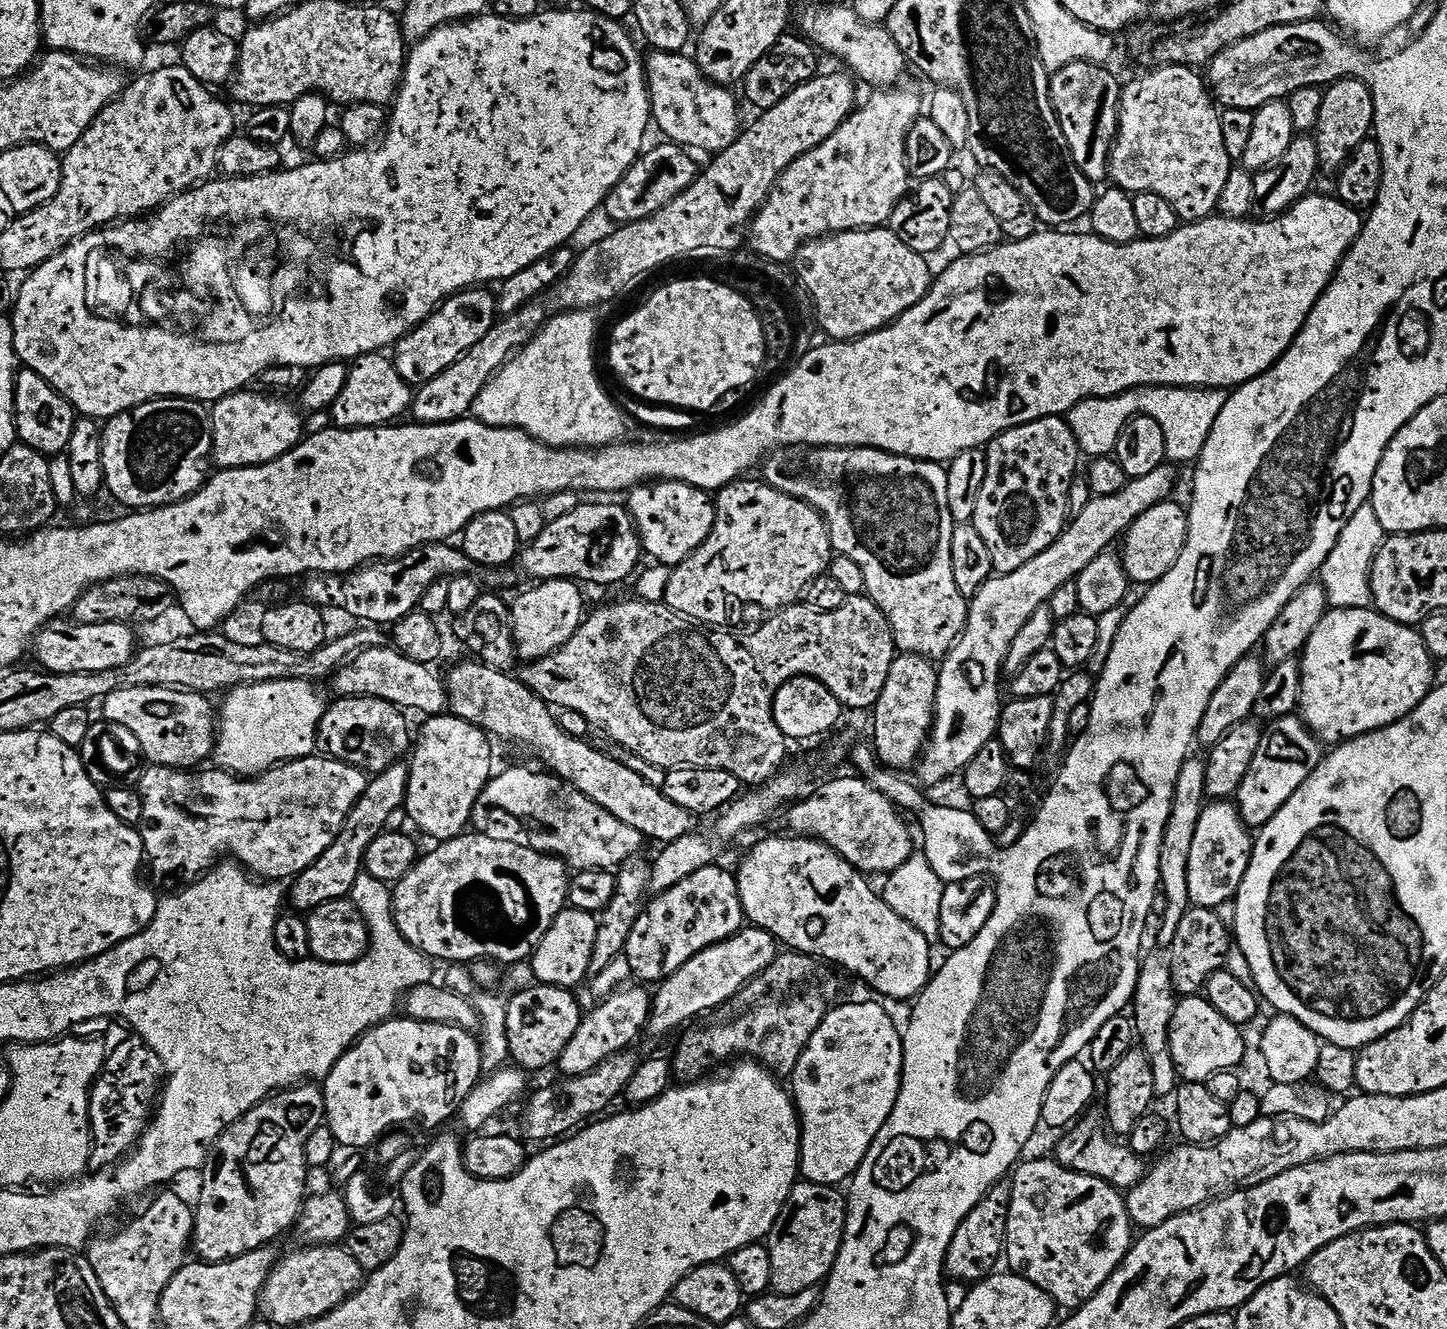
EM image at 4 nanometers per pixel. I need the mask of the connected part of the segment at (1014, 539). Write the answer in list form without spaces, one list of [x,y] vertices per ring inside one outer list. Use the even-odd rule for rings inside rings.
[[[1047,416],[996,436],[987,445],[986,460],[987,472],[977,500],[984,500],[984,496],[1024,496],[1024,500],[1004,500],[1000,508],[980,508],[979,502],[975,504],[972,526],[987,546],[993,571],[997,575],[1004,575],[1020,570],[1032,558],[1051,547],[1064,533],[1072,510],[1071,489],[1076,483],[1073,476],[1078,470],[1080,460],[1082,461],[1082,453],[1067,419]]]

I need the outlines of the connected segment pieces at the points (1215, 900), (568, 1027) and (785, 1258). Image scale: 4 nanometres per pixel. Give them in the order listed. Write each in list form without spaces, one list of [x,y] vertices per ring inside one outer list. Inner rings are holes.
[[[1218,800],[1203,807],[1202,814],[1197,824],[1192,848],[1189,856],[1187,882],[1189,898],[1195,907],[1214,910],[1224,902],[1228,903],[1235,897],[1239,890],[1242,878],[1245,877],[1249,862],[1252,860],[1253,837],[1249,836],[1249,829],[1242,821],[1238,808],[1230,802]]]
[[[503,984],[489,985],[488,992],[491,998],[500,1000],[506,1014],[509,1057],[517,1067],[526,1072],[555,1065],[573,1038],[582,1017],[582,1010],[579,1010],[578,1002],[573,996],[574,992],[565,987],[543,984],[514,991]]]
[[[805,1180],[797,1181],[766,1237],[771,1264],[770,1285],[775,1293],[798,1294],[827,1279],[840,1252],[846,1216],[847,1201],[839,1189]]]

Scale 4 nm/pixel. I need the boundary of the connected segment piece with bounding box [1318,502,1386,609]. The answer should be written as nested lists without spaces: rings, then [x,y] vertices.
[[[1363,504],[1351,520],[1347,522],[1342,534],[1319,571],[1320,583],[1327,592],[1329,605],[1340,609],[1362,609],[1373,605],[1371,568],[1377,550],[1386,539],[1384,527],[1378,522],[1372,504]]]

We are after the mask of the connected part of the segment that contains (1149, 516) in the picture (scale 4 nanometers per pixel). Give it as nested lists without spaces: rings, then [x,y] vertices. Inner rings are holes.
[[[1160,503],[1143,513],[1127,528],[1123,537],[1124,572],[1133,585],[1151,586],[1163,578],[1178,562],[1188,541],[1188,508],[1185,505]]]

